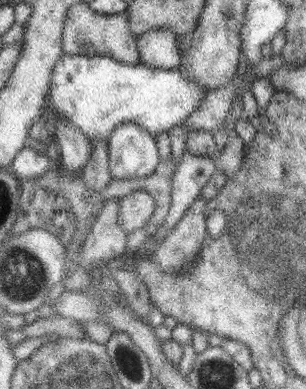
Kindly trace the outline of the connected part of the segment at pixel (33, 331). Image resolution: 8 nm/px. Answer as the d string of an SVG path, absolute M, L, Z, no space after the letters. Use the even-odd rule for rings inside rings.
M50 315L49 317L37 318L32 323L21 326L25 338L53 336L55 338L66 338L83 340L82 327L73 318Z

